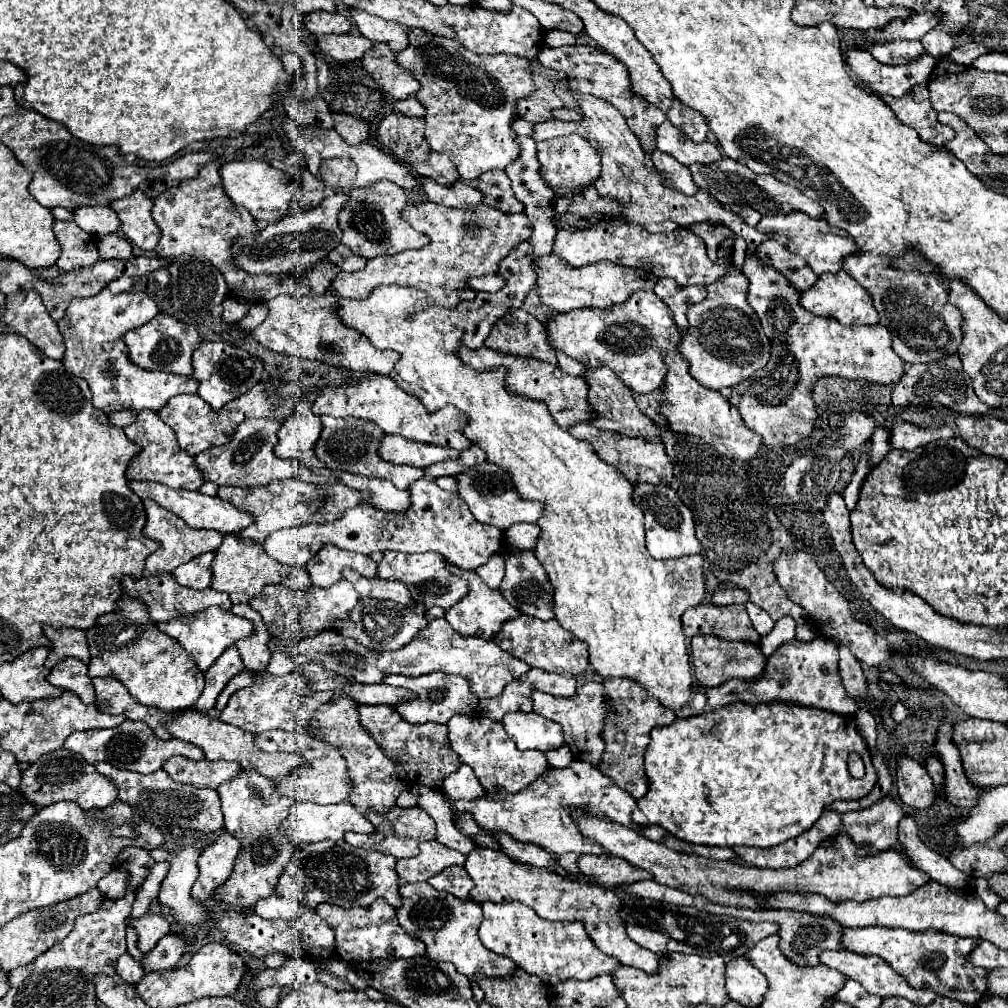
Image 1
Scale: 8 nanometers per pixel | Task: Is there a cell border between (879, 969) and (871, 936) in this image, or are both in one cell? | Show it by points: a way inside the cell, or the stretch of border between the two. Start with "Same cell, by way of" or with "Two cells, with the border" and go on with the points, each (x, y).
Two cells, with the border (844, 949), (852, 951), (852, 953), (859, 953), (860, 955), (877, 955), (879, 958), (885, 959), (892, 966), (892, 969), (904, 977), (914, 989)

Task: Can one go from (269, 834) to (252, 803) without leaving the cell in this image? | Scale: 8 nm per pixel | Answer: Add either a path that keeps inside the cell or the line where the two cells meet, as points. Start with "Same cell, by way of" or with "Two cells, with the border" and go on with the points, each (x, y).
Same cell, by way of (254, 821)

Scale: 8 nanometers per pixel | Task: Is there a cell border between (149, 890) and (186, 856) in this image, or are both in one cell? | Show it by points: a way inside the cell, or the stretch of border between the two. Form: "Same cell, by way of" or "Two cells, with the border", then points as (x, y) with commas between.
Two cells, with the border (155, 862), (169, 863), (168, 872), (165, 874), (165, 877), (163, 878), (163, 881), (160, 883), (159, 886), (159, 895), (157, 896), (157, 900)

